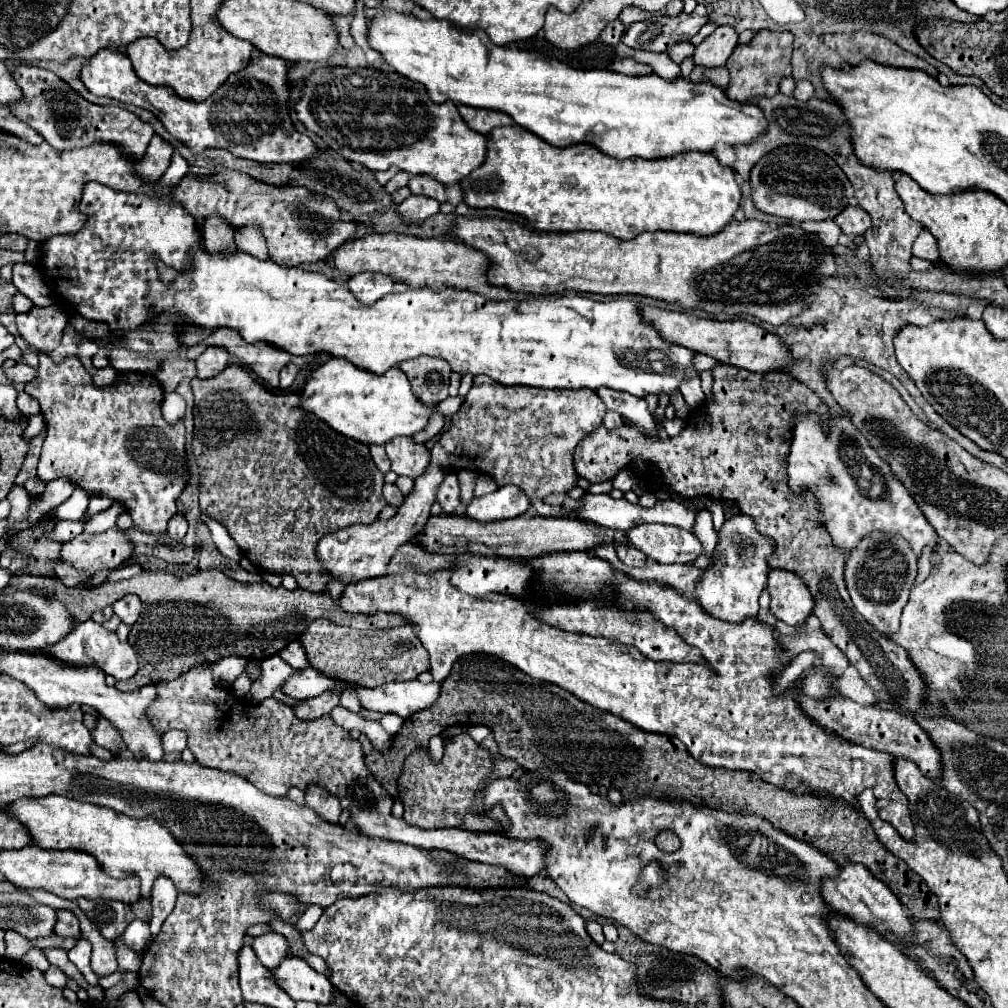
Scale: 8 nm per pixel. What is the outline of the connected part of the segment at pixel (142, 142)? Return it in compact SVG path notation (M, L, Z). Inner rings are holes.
M18 64L12 70L12 78L20 86L22 98L18 102L8 104L10 112L22 122L26 122L30 128L34 128L38 134L42 134L44 140L56 150L82 148L106 140L120 144L128 156L142 158L150 138L154 136L152 124L140 120L136 114L124 108L98 106L84 100L76 90L70 88L70 84L66 84L60 76L56 76L50 70L30 64Z

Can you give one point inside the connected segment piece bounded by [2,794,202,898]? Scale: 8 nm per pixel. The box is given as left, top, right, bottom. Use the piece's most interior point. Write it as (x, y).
(123, 845)

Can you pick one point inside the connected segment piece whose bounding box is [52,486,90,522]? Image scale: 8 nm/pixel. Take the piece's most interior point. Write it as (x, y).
(73, 509)

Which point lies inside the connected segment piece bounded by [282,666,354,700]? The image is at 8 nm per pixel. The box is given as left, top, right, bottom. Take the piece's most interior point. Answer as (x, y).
(307, 683)

